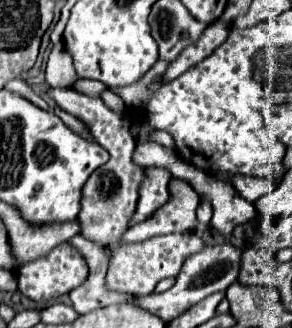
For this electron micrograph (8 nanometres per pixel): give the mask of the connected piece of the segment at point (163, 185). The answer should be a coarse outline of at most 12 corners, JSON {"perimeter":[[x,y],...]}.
{"perimeter":[[167,168],[143,170],[139,202],[129,226],[147,220],[169,202]]}

